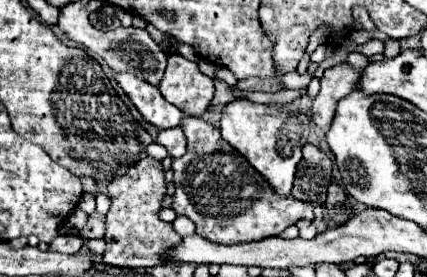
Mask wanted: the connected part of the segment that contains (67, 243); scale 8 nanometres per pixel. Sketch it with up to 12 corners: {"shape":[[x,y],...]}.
{"shape":[[62,234],[50,242],[50,250],[60,254],[78,254],[82,240]]}

